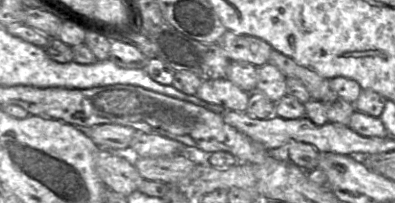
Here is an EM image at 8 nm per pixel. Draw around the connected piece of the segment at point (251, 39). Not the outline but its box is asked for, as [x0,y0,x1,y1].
[218,30,273,67]

